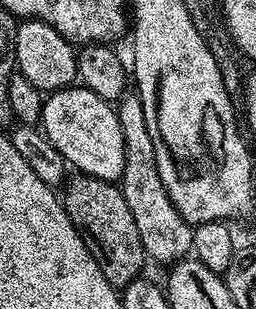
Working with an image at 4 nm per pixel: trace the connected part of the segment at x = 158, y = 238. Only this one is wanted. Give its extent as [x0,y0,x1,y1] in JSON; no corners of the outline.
[116,93,194,265]

